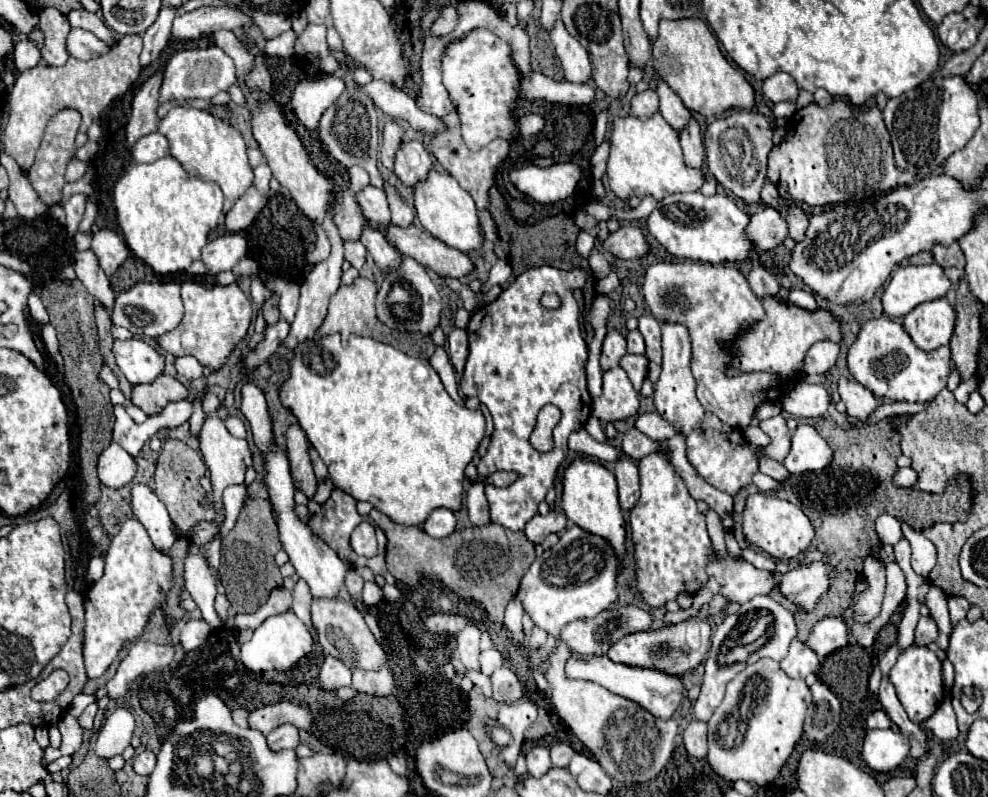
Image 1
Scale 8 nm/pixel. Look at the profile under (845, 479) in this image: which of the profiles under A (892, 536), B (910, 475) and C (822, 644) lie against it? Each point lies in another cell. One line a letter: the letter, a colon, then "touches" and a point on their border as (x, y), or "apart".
A: touches (875, 526)
B: touches (899, 485)
C: touches (819, 621)

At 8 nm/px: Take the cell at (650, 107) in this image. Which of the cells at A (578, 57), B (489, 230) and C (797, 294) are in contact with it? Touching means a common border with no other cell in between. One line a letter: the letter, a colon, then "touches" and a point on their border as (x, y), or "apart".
A: apart
B: apart
C: apart

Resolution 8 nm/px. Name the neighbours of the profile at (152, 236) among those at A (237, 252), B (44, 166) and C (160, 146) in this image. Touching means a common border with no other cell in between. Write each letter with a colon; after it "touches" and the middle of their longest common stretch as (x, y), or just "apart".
A: touches (203, 247)
B: apart
C: touches (151, 162)

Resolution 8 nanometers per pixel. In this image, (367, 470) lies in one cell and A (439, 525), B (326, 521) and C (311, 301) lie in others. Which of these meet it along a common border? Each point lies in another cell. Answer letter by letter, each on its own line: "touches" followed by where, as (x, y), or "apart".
A: touches (435, 509)
B: touches (347, 493)
C: touches (304, 341)

